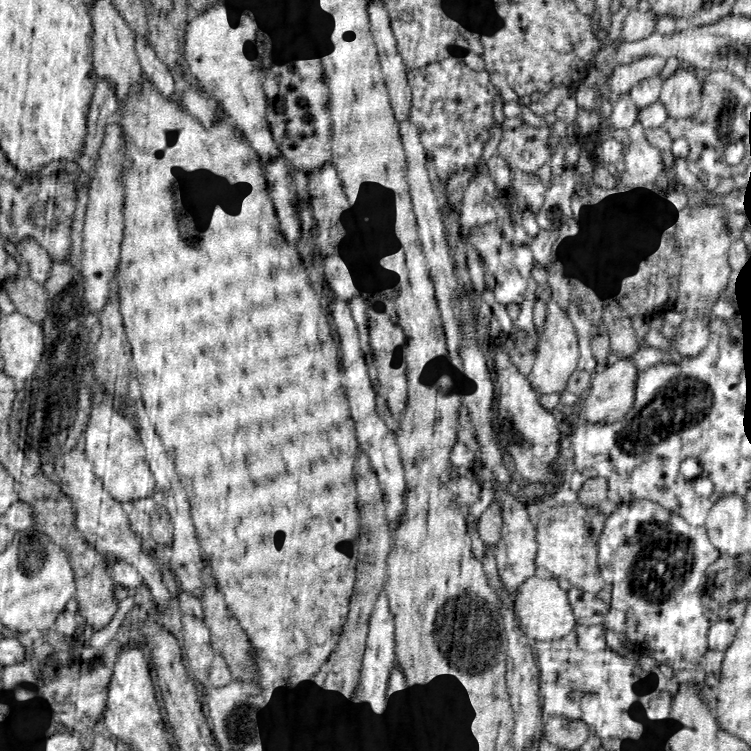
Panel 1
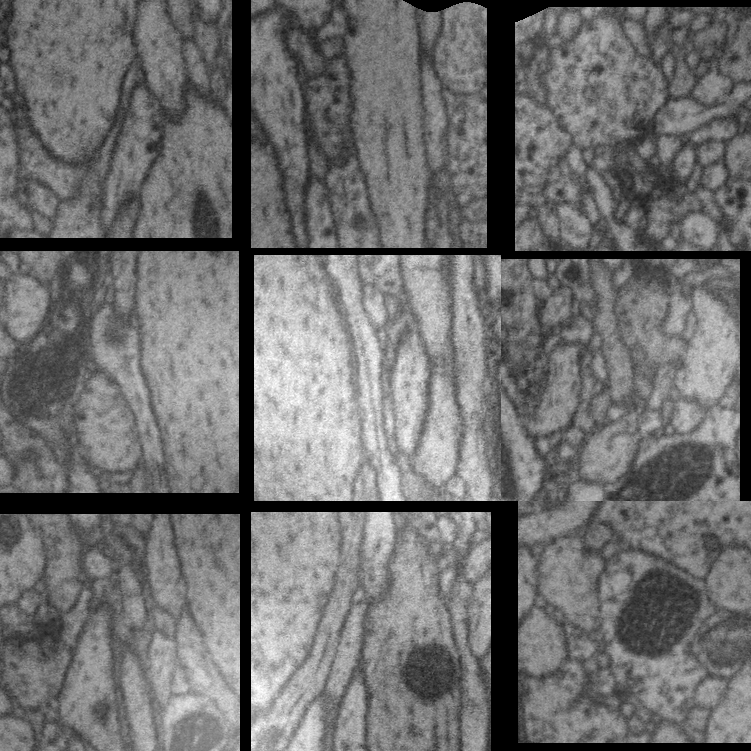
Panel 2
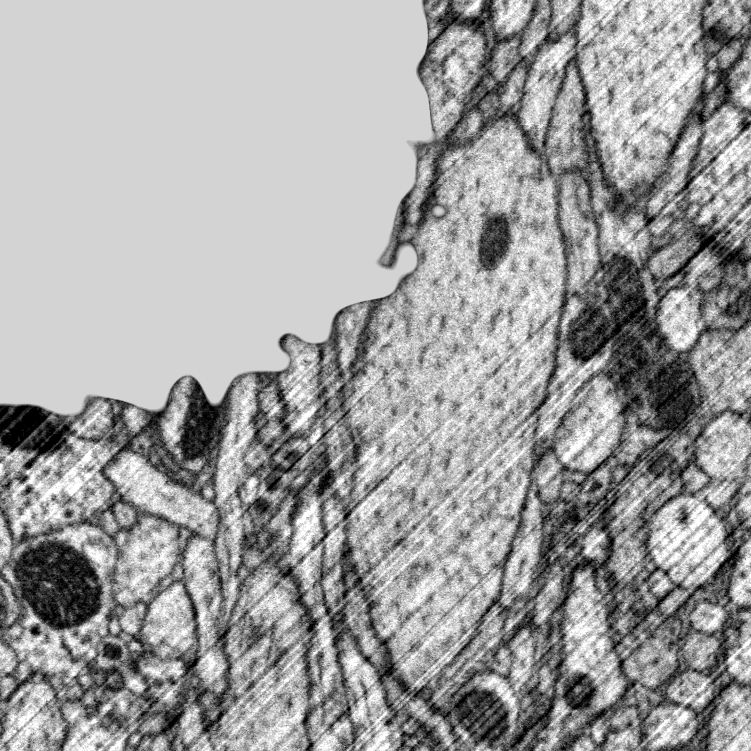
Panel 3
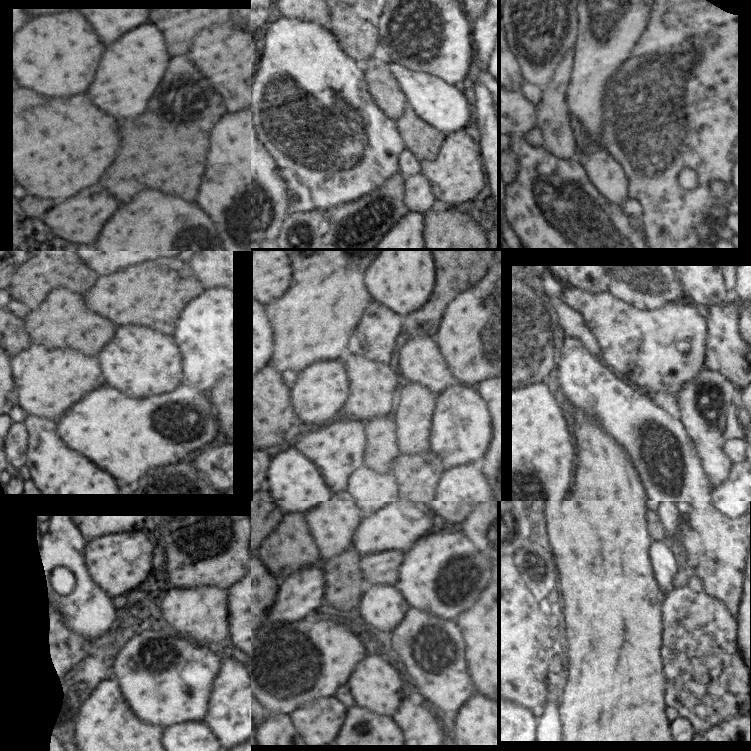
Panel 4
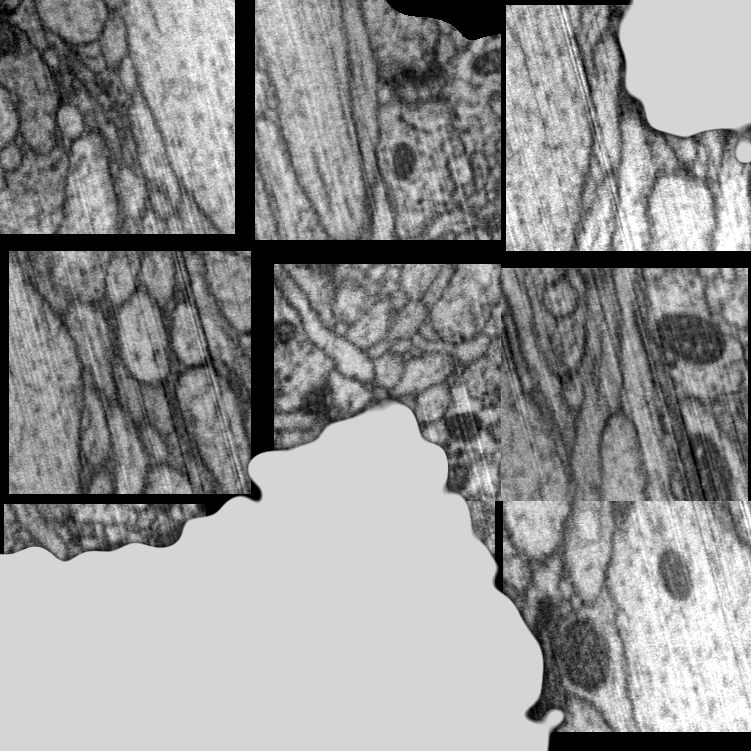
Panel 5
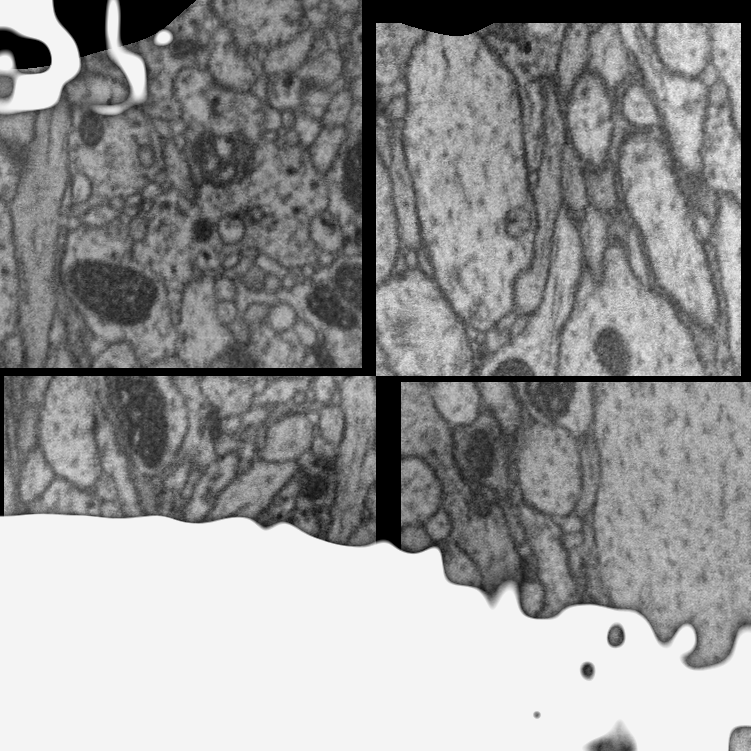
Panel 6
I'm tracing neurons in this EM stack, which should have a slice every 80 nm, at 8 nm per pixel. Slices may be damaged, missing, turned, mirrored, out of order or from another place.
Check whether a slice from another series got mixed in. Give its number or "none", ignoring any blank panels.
4

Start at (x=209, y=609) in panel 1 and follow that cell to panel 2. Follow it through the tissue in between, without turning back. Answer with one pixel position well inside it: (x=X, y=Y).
(x=205, y=679)

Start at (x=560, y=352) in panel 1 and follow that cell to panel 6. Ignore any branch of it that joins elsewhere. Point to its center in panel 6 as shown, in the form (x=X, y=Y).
(x=202, y=338)

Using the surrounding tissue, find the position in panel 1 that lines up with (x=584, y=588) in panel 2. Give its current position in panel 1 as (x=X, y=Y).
(x=584, y=549)

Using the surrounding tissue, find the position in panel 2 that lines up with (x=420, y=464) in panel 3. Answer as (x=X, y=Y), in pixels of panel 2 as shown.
(x=289, y=483)

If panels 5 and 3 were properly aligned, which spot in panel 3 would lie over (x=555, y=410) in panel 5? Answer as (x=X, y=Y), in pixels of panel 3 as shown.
(x=359, y=313)

